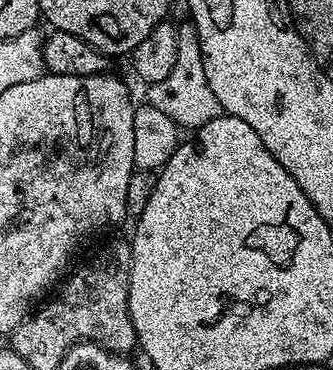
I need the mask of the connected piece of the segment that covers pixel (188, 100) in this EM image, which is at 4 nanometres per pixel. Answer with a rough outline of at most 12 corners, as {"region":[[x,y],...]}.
{"region":[[194,23],[178,25],[177,61],[146,103],[182,129],[223,114]]}

